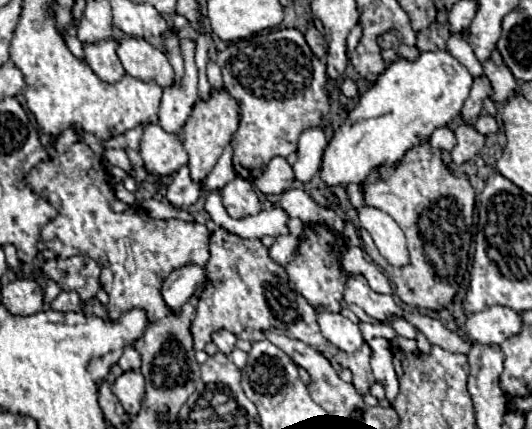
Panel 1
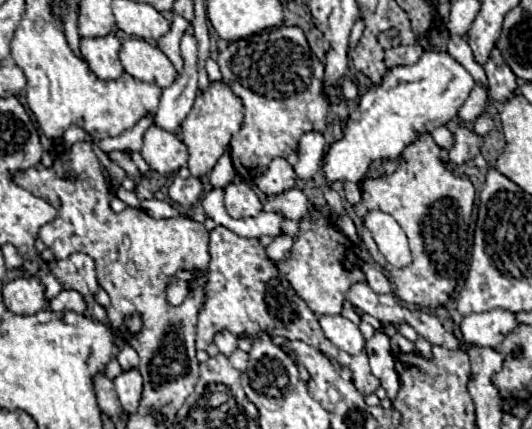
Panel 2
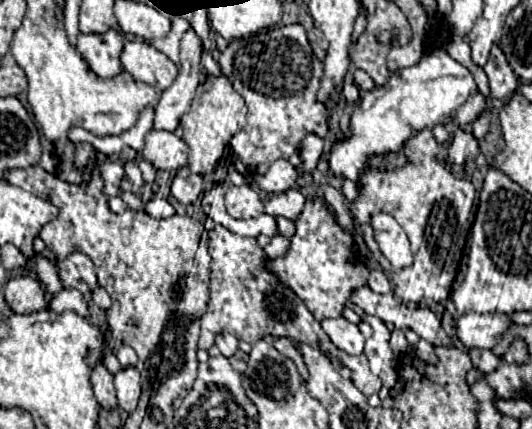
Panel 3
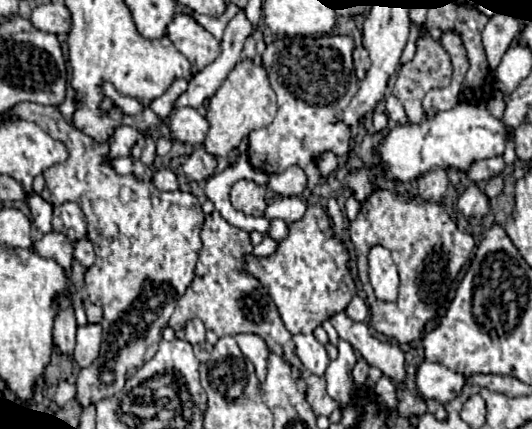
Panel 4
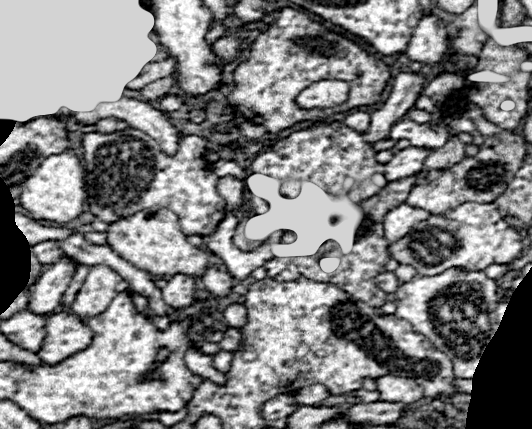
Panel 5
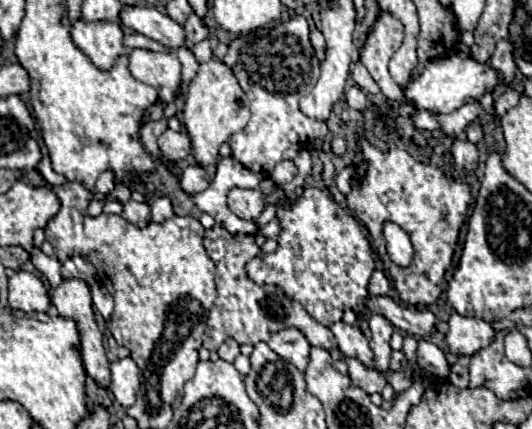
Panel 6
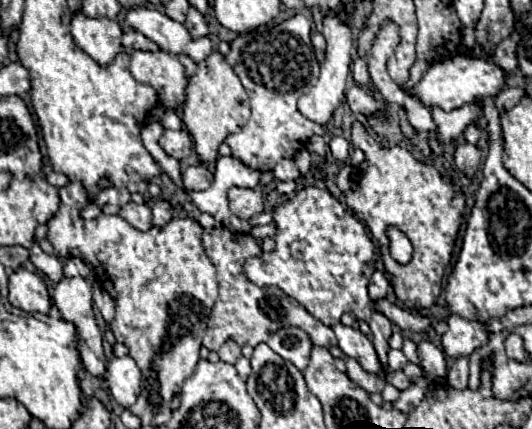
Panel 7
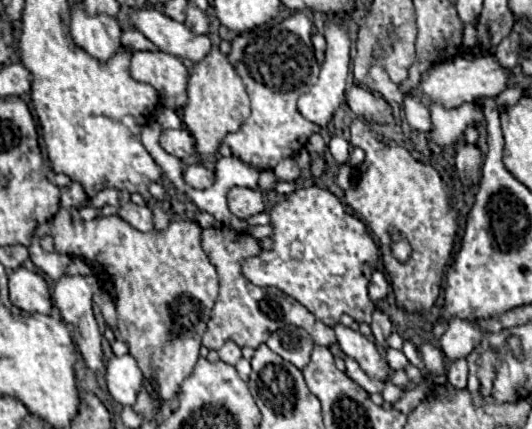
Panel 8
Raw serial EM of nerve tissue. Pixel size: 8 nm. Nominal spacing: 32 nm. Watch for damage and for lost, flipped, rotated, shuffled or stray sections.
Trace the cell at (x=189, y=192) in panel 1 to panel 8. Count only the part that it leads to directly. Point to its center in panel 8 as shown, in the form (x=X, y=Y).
(x=199, y=176)

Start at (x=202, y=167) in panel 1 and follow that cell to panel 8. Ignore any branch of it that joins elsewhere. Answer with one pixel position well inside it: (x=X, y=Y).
(x=219, y=103)

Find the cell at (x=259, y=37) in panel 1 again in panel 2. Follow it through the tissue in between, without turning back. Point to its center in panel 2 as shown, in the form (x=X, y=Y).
(x=282, y=84)

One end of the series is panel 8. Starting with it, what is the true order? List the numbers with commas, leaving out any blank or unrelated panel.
8, 7, 6, 5, 4, 3, 2, 1

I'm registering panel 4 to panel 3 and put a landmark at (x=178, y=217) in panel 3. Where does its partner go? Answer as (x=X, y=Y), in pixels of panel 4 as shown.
(x=180, y=194)

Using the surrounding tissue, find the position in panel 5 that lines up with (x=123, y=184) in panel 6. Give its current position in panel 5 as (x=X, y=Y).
(x=204, y=347)

